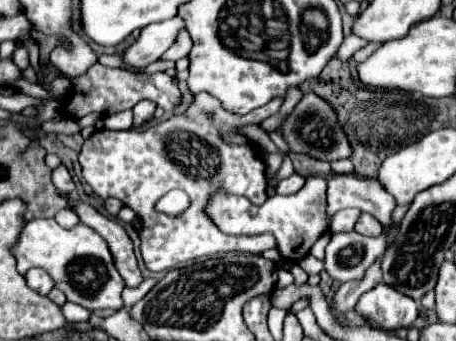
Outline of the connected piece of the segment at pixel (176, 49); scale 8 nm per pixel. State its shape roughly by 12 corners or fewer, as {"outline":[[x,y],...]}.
{"outline":[[188,31],[178,33],[164,59],[178,61],[192,49]]}

